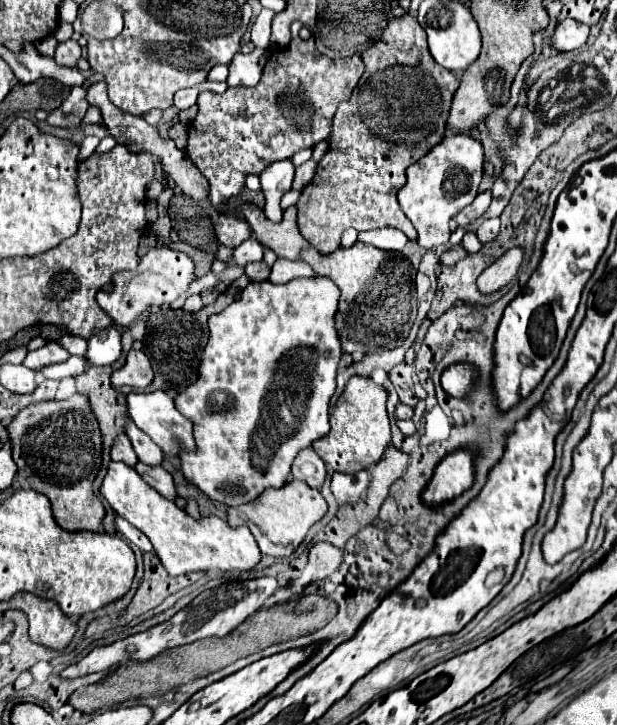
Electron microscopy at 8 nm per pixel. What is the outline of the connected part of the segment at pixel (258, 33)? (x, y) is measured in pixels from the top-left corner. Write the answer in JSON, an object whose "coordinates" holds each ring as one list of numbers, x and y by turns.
{"coordinates":[[262,9,260,15,256,17,254,25,252,25,252,43,258,47,258,49,268,49,270,47,270,21,272,21,274,13,268,11,268,9]]}

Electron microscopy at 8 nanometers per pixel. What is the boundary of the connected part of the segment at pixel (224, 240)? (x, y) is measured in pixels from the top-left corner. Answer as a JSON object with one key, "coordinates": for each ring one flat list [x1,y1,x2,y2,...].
{"coordinates":[[220,215,214,223,214,229,216,229,216,237,222,245,234,249,238,247,240,243,244,243,252,231,250,231,250,225,244,221,244,219,238,219,238,217,228,217,228,215]]}

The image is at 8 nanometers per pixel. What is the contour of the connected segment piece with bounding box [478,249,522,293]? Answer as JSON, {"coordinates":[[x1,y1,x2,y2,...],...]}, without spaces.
{"coordinates":[[522,249,506,251,494,265,490,265,478,279,478,289,482,293,490,293,506,285,518,271,522,263]]}

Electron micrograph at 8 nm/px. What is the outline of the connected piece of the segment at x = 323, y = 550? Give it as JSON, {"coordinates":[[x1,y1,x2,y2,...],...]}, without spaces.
{"coordinates":[[316,543,308,553,308,563,314,567,314,579,324,579,342,563,342,549,330,543]]}

